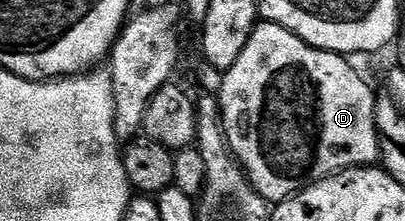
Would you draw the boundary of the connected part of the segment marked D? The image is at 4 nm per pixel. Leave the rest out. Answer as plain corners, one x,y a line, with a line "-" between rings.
260,20
237,63
223,73
217,100
227,148
243,166
252,187
267,202
278,203
294,197
308,178
320,181
346,169
374,166
380,160
375,130
377,94
347,61
350,60
346,56
306,45
285,27

